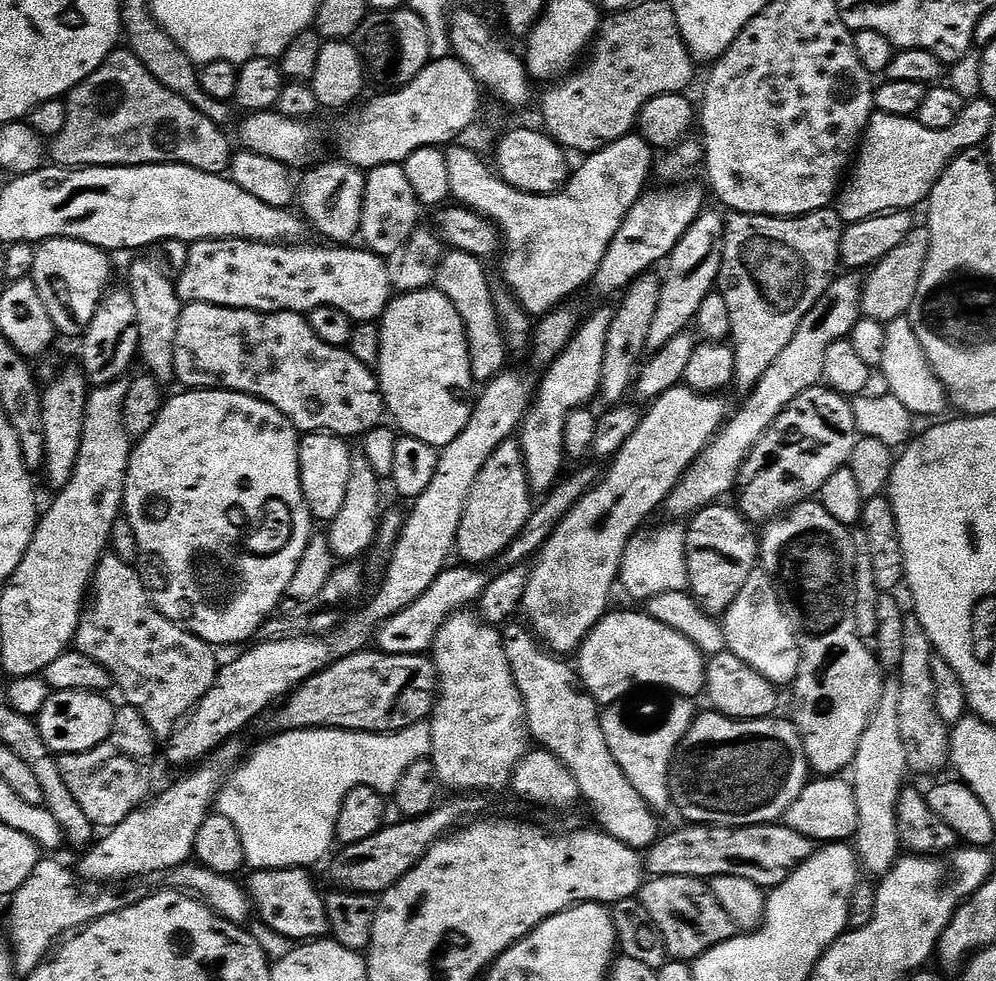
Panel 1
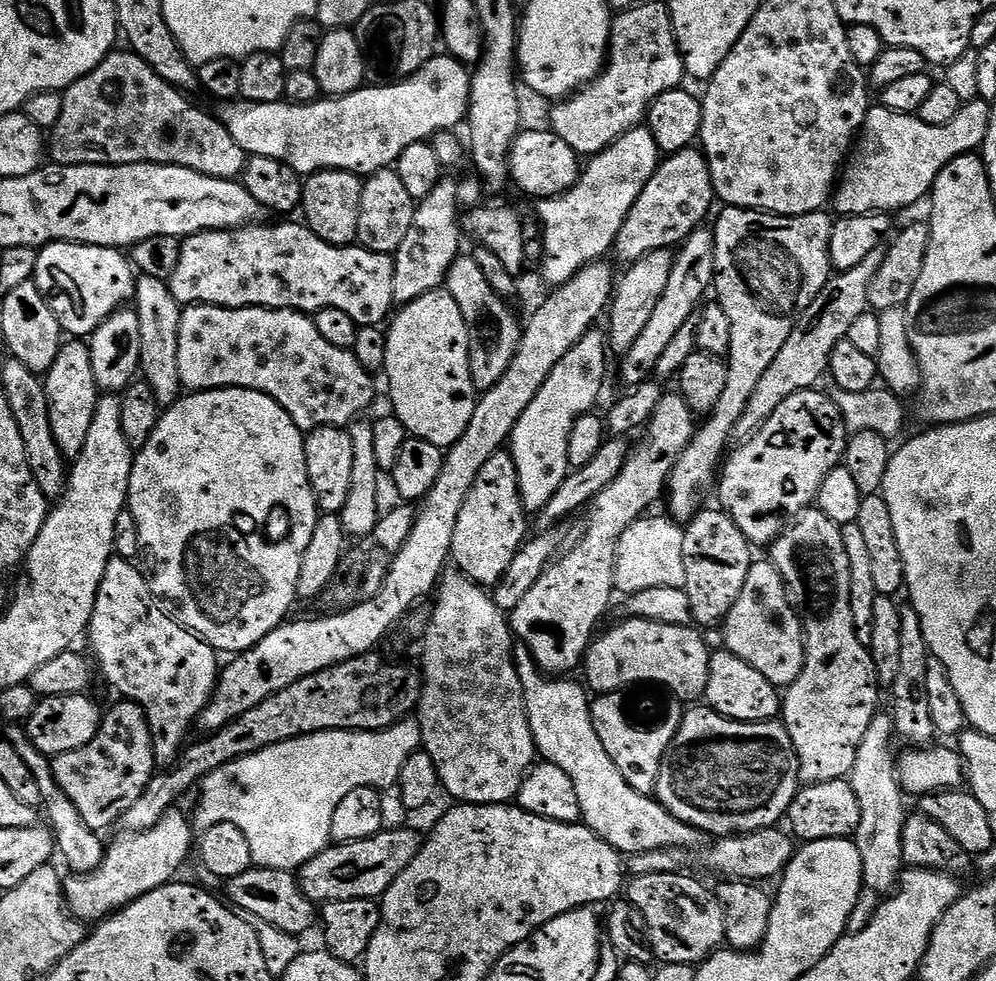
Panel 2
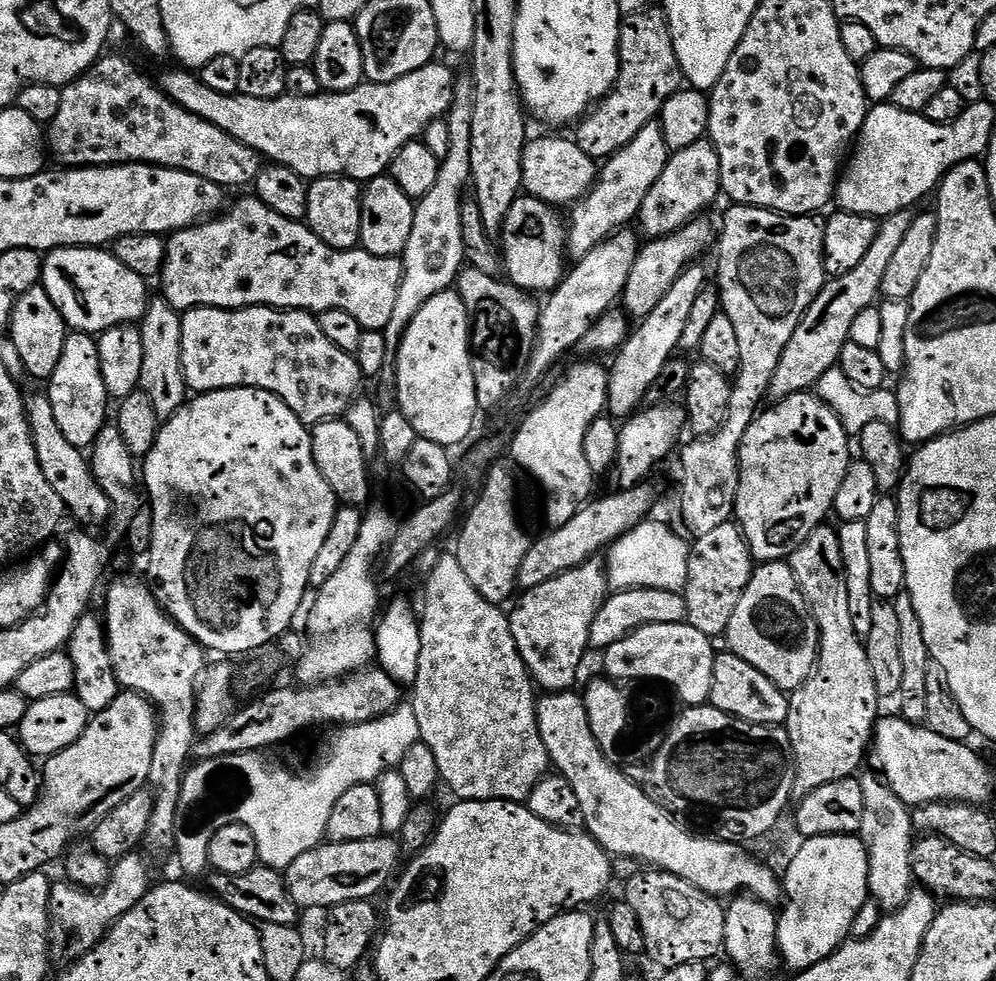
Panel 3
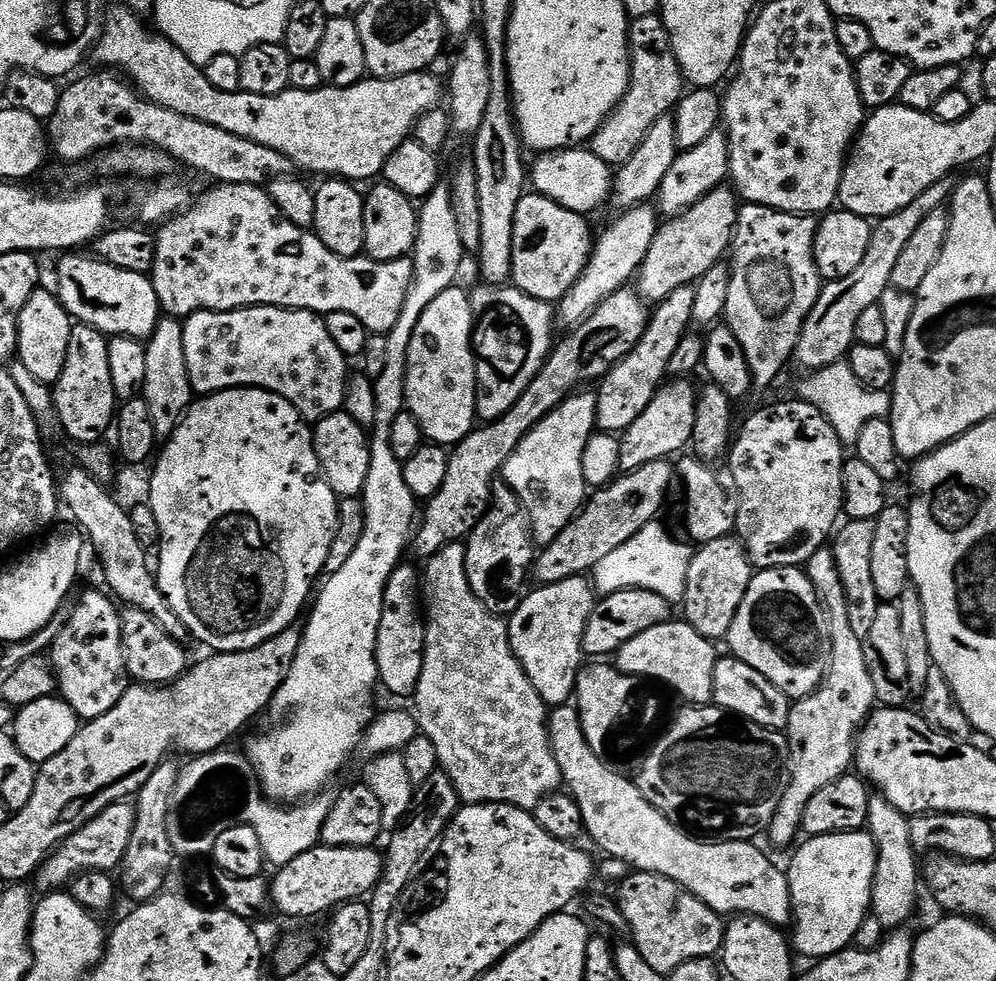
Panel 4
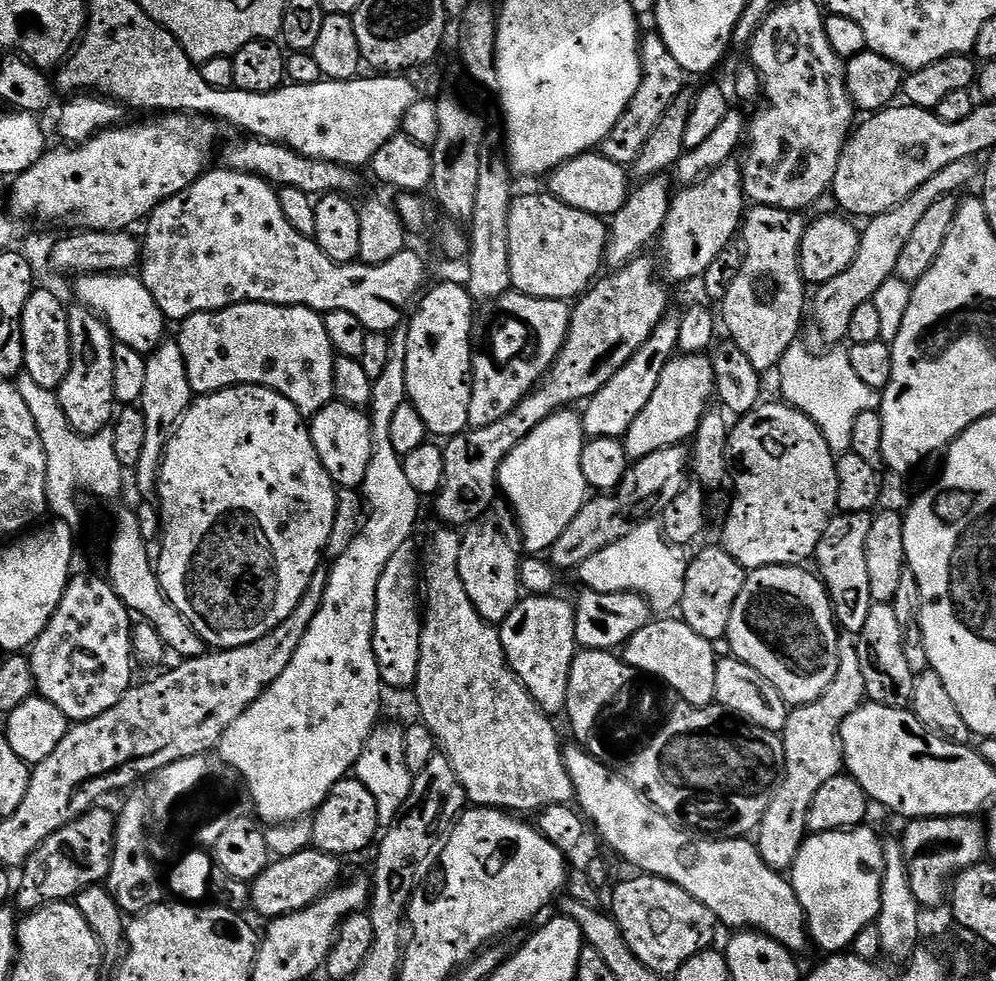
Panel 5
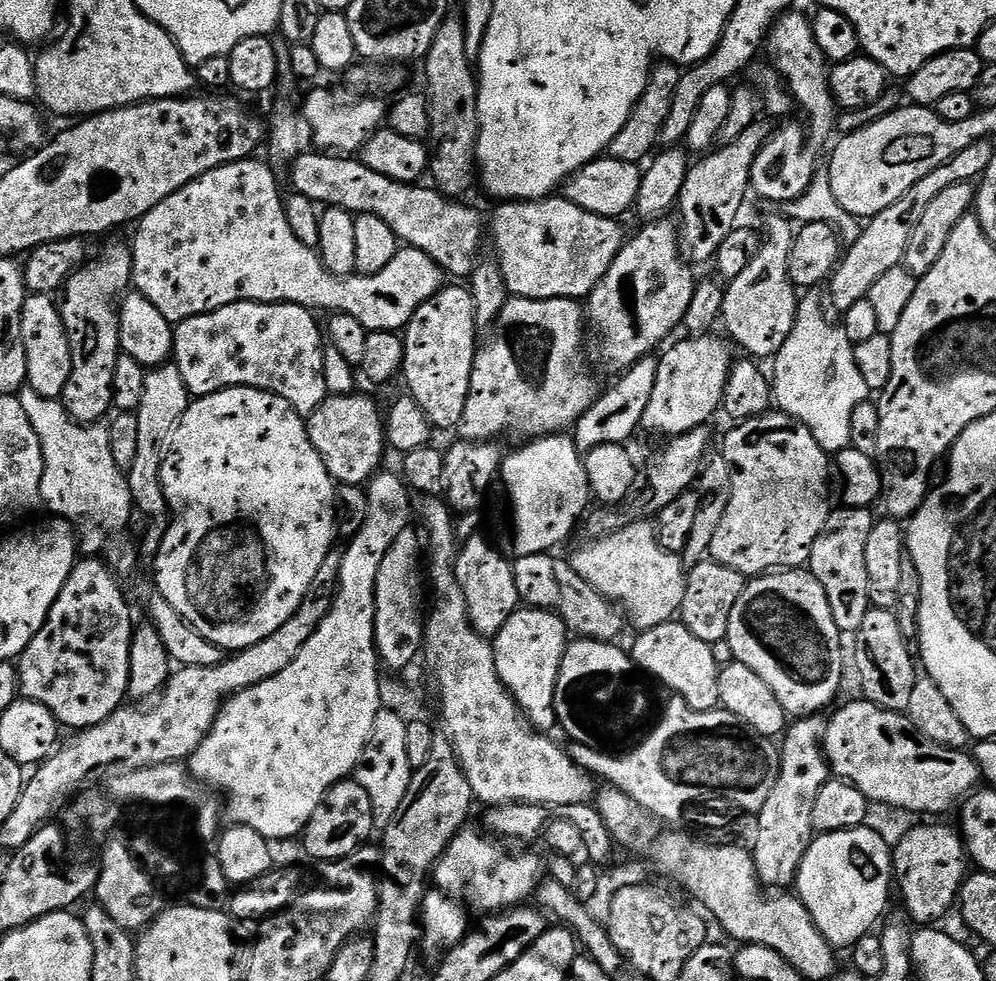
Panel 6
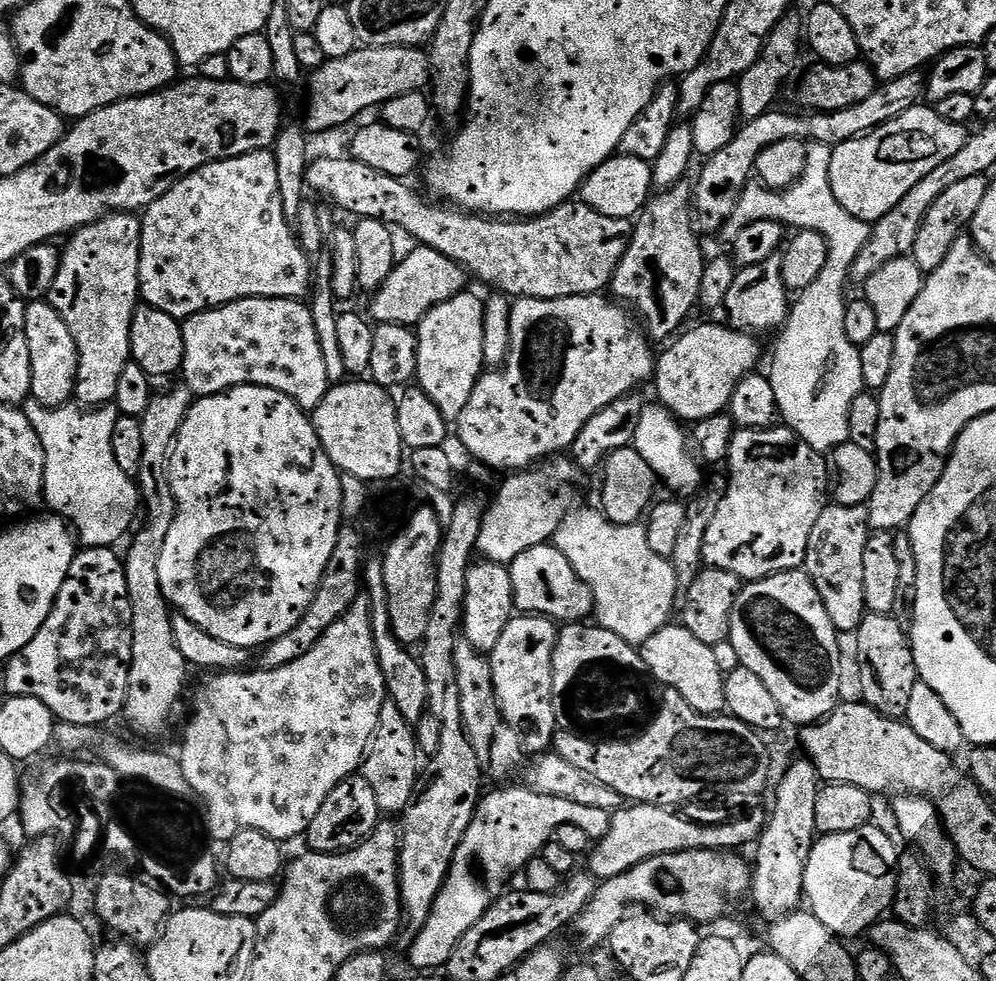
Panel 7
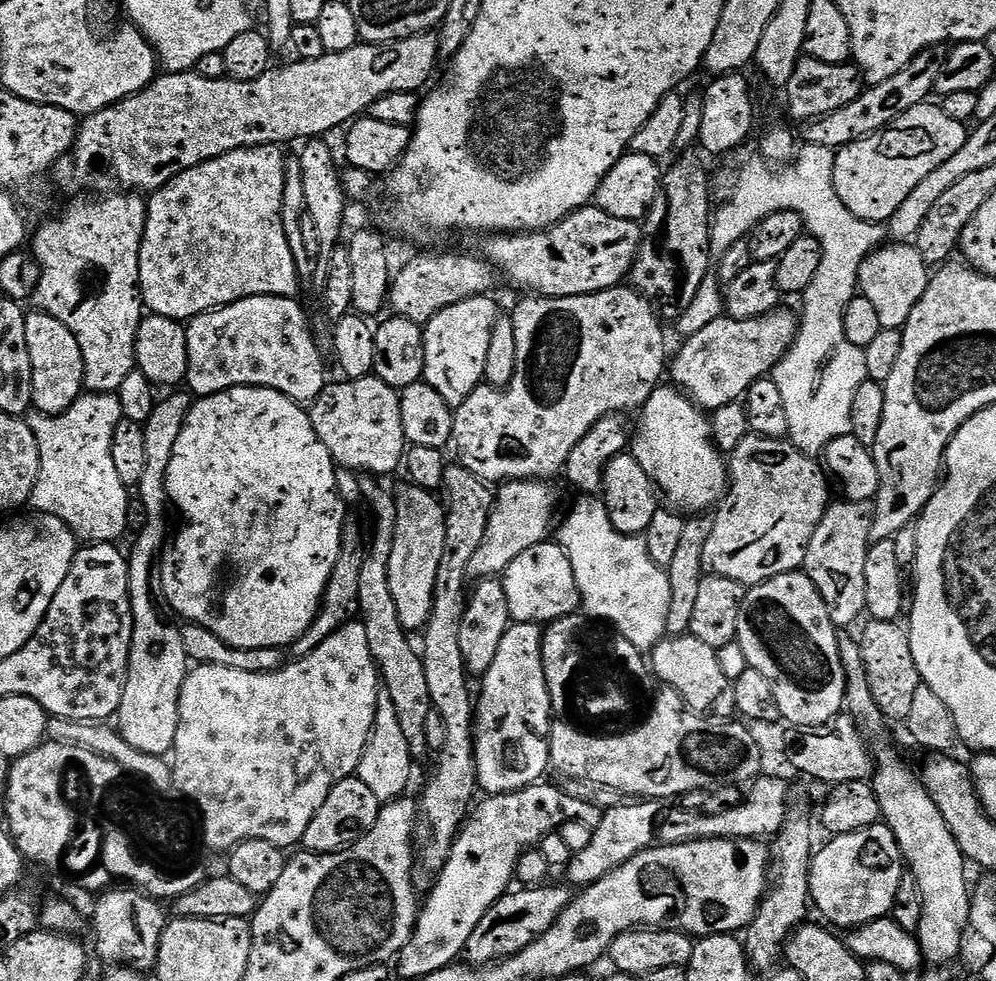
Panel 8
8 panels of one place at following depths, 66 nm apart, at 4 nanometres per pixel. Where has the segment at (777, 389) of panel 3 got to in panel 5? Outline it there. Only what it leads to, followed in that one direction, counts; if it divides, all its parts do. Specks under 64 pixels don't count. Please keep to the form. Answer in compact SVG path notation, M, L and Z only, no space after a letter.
M975 159L959 160L950 166L942 166L934 178L926 178L914 194L910 194L898 206L894 206L890 211L883 212L877 216L871 217L868 224L863 226L860 232L860 245L858 252L854 255L854 260L846 270L842 271L836 278L833 278L825 284L819 285L815 289L816 305L811 305L810 316L816 319L816 332L825 340L825 345L836 346L839 340L842 342L848 340L848 331L850 330L850 318L858 306L872 303L874 294L878 294L878 286L882 282L893 279L898 266L898 257L902 255L902 249L906 247L906 242L910 238L910 233L914 231L914 226L918 226L918 221L938 202L943 196L956 196L960 191L971 182L977 179L978 168L976 172Z

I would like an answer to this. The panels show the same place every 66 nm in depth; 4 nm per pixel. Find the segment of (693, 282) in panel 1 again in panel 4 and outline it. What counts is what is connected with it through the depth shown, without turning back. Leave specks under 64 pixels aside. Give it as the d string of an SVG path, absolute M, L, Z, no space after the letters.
M695 287L674 290L666 299L655 305L648 317L648 325L642 338L619 362L599 381L596 392L596 427L602 432L623 434L629 426L650 406L656 392L665 383L670 366L670 357L678 350L678 342L690 331L694 310Z

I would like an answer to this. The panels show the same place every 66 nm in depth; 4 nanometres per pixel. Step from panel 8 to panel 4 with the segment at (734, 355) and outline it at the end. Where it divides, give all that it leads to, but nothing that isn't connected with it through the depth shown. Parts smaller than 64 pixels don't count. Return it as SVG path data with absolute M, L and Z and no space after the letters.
M688 378L669 379L656 392L650 406L646 406L646 410L642 410L628 431L623 433L620 440L620 467L624 472L638 470L646 462L675 457L691 445L698 388L690 381Z

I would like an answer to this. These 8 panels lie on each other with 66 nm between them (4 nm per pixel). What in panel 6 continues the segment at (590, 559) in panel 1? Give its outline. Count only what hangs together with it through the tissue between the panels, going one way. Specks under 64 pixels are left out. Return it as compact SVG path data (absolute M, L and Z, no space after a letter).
M521 607L494 638L496 665L502 682L533 725L548 734L557 727L555 694L570 633L564 619L547 608Z

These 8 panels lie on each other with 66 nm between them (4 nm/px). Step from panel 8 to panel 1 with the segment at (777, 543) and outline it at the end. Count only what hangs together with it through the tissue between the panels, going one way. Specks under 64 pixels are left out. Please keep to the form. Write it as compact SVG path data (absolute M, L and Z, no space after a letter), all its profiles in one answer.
M817 386L798 394L798 398L794 398L794 402L790 402L790 406L786 406L786 410L778 414L770 430L766 430L764 437L756 443L754 450L748 455L748 461L740 468L738 479L740 515L753 525L760 526L777 519L789 508L815 497L826 482L826 478L830 478L830 474L834 474L851 461L857 439L852 405L845 397L839 396L827 386Z

